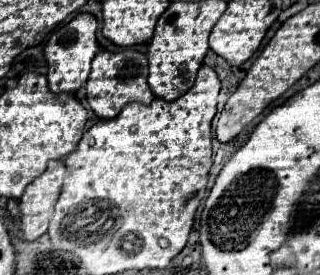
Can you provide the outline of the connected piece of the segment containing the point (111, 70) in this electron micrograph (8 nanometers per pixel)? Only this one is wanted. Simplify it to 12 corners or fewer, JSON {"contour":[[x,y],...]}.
{"contour":[[99,51],[85,89],[99,119],[149,105],[147,57]]}

